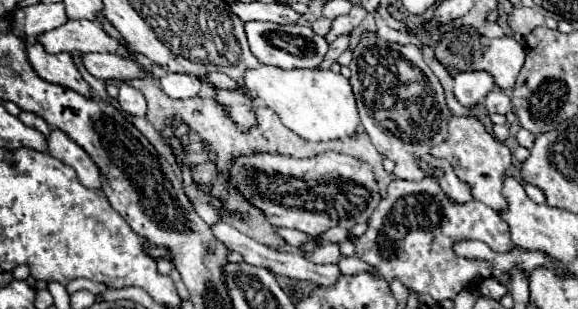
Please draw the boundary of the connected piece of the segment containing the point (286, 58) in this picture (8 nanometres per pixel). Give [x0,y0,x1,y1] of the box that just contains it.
[245,21,329,69]

